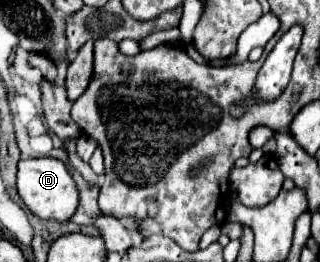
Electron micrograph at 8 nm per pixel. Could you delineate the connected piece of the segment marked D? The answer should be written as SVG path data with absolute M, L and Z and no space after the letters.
M42 156L42 158L20 160L16 184L18 184L18 194L22 196L26 208L38 218L54 218L58 222L68 222L78 208L76 182L74 182L70 170L66 168L66 164L58 158Z

